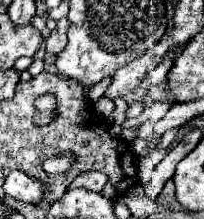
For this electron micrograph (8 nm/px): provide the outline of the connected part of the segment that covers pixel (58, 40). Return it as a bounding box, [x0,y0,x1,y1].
[44,17,70,53]

